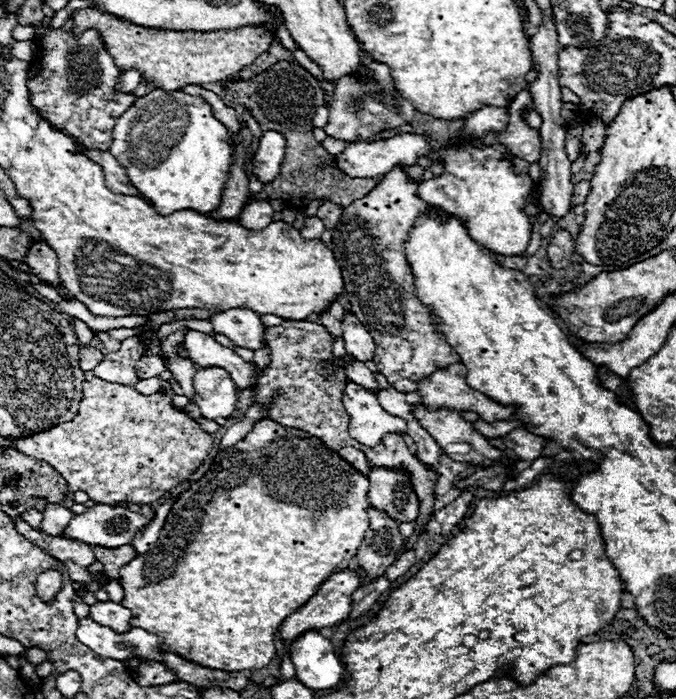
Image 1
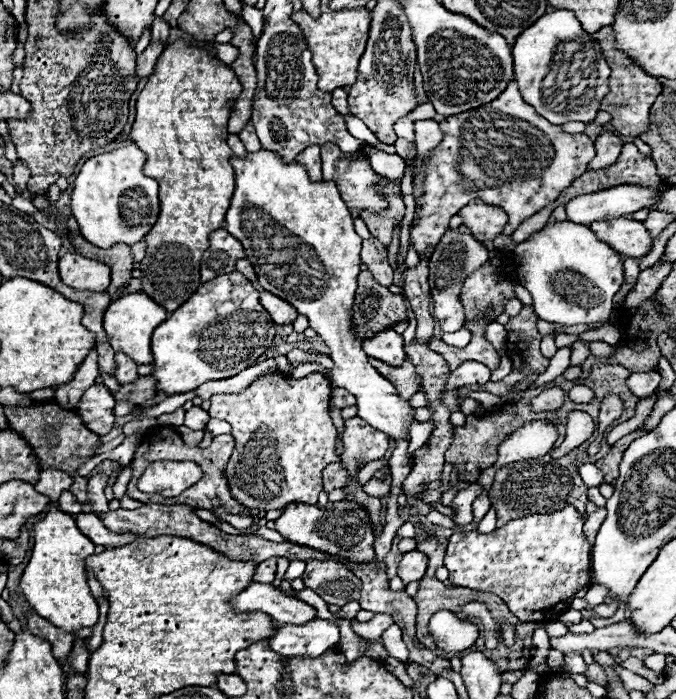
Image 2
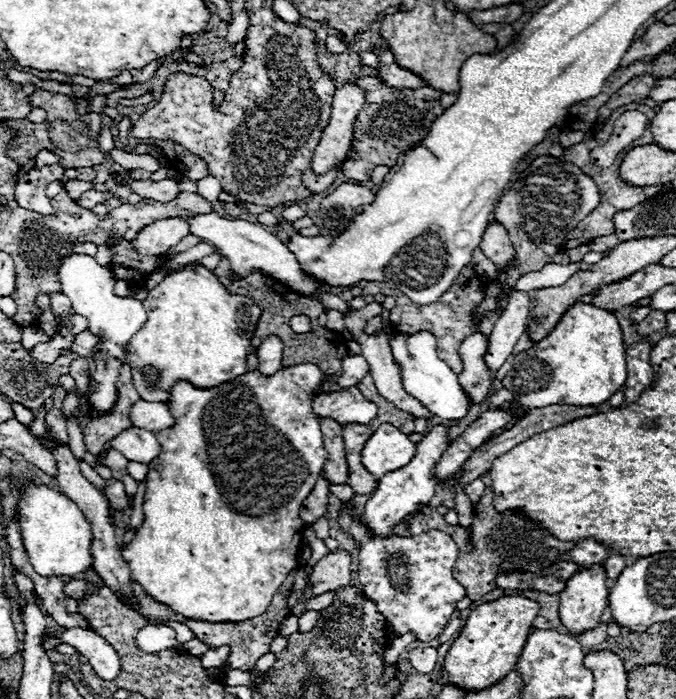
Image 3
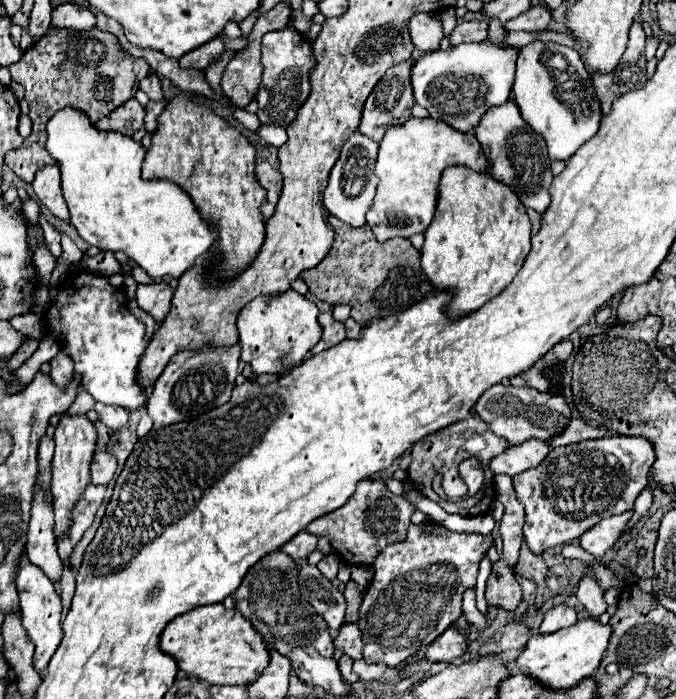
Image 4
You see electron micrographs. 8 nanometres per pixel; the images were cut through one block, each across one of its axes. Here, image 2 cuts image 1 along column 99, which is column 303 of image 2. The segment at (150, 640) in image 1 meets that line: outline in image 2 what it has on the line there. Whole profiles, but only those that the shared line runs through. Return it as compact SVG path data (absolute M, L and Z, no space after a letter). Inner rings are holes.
M314 618L308 624L284 624L274 630L268 644L282 656L320 656L340 638L334 622Z

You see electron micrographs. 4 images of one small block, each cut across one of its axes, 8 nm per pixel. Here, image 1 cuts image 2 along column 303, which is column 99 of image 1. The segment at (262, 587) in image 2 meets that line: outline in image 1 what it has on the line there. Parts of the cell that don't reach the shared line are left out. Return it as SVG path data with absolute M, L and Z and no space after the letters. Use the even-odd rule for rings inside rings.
M106 600L90 606L90 618L96 620L100 626L108 626L118 634L124 634L128 632L128 620L132 618L132 614L122 604Z

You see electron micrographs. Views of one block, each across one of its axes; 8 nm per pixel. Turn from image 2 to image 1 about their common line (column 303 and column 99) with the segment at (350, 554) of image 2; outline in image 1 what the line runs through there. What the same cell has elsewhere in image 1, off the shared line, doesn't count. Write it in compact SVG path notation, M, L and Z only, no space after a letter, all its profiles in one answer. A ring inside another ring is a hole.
M96 504L92 508L88 508L84 514L78 514L72 524L68 524L68 532L64 532L64 536L72 538L72 540L80 540L86 544L98 544L104 548L118 548L124 544L130 544L132 538L150 522L154 520L154 510L150 506L144 506L144 514L140 512L132 512L128 508L124 508L122 504Z

